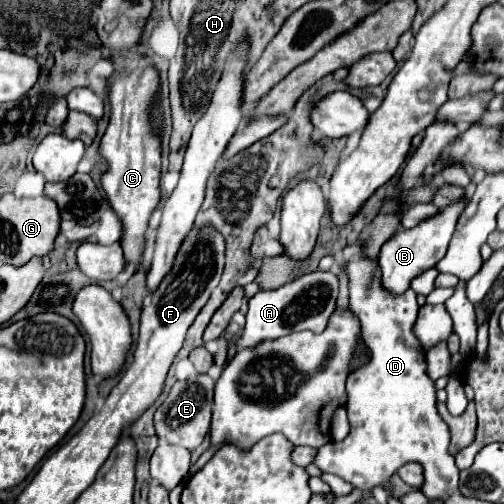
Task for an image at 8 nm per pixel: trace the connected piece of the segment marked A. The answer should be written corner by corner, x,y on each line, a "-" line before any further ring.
314,271
306,273
292,283
282,285
280,289
260,291
248,301
246,323
242,335
236,339
238,349
254,349
258,343
268,339
278,339
292,331
324,331
328,327
328,319
334,313
338,297
338,277
332,271

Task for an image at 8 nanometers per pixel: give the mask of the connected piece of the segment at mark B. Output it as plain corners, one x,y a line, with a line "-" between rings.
464,195
464,197
448,203
436,215
430,215
428,219
424,219
420,225
416,225
412,229
398,231
392,239
388,239
388,243
384,243
384,247
380,249
378,263
382,267
382,283
388,291
404,293
416,275
434,267
444,257
444,251
448,249
448,243
452,239
452,231
456,229
456,219
460,217
460,211
464,211
466,201
468,201
468,197

